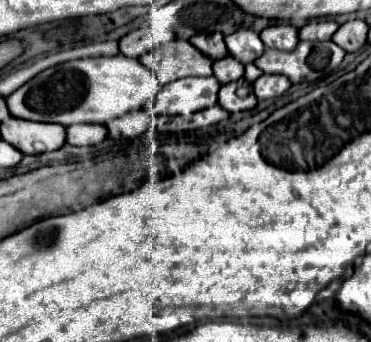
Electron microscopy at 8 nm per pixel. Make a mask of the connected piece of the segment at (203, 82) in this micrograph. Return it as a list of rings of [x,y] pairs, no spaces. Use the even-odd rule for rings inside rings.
[[[186,77],[168,83],[156,101],[162,115],[186,115],[212,107],[218,97],[220,83],[214,77]]]

